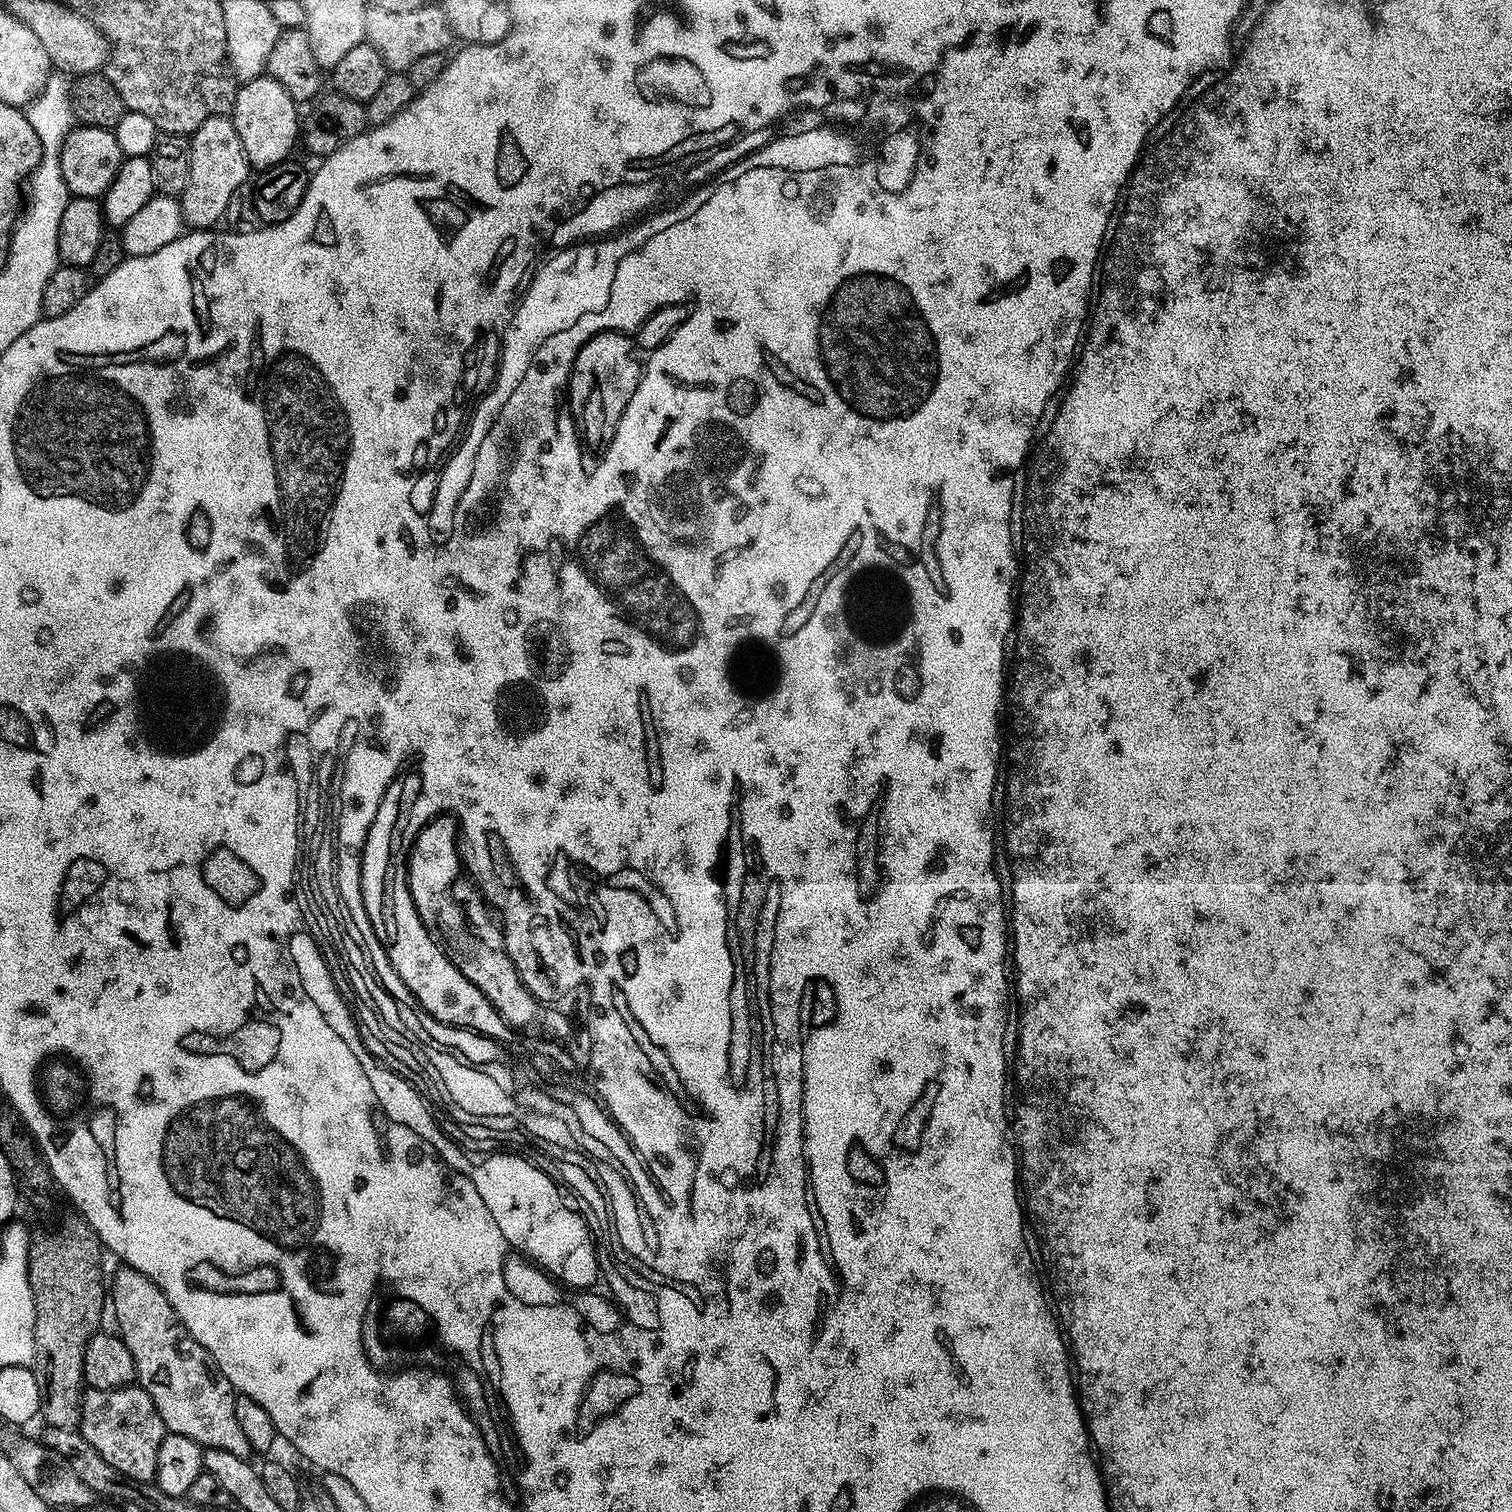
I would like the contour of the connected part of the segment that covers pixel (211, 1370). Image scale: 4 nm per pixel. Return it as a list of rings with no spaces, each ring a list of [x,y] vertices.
[[[120,1266],[116,1277],[113,1280],[111,1277],[110,1280],[110,1301],[114,1306],[114,1314],[117,1315],[118,1335],[126,1342],[130,1354],[134,1354],[139,1387],[146,1389],[150,1398],[154,1398],[154,1406],[158,1406],[158,1414],[165,1429],[177,1436],[190,1438],[204,1448],[230,1450],[230,1454],[251,1457],[252,1447],[250,1442],[246,1442],[246,1434],[242,1434],[238,1427],[238,1417],[234,1414],[234,1402],[238,1395],[236,1389],[220,1373],[211,1354],[188,1333],[161,1288],[149,1276],[143,1276],[130,1267]]]

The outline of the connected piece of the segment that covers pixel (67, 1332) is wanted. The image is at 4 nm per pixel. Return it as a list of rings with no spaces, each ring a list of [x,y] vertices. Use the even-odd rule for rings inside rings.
[[[58,1230],[44,1232],[33,1239],[28,1246],[28,1281],[34,1294],[36,1317],[34,1318],[34,1358],[31,1370],[38,1382],[40,1395],[40,1416],[43,1423],[50,1428],[76,1428],[80,1423],[80,1404],[84,1400],[86,1385],[82,1358],[86,1354],[86,1346],[90,1338],[101,1331],[100,1316],[106,1301],[106,1276],[100,1269],[101,1244],[92,1244],[92,1240],[84,1240],[84,1244],[76,1244],[76,1248],[84,1248],[84,1256],[80,1252],[72,1252],[72,1244],[76,1240],[68,1240]]]

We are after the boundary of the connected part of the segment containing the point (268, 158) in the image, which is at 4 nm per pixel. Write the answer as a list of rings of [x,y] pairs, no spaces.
[[[265,74],[243,81],[237,87],[230,119],[238,134],[238,142],[242,142],[244,157],[253,169],[263,170],[281,164],[293,155],[292,147],[295,144],[297,147],[302,132],[302,116],[296,111],[296,100],[286,94],[286,86],[282,86],[273,76]]]

